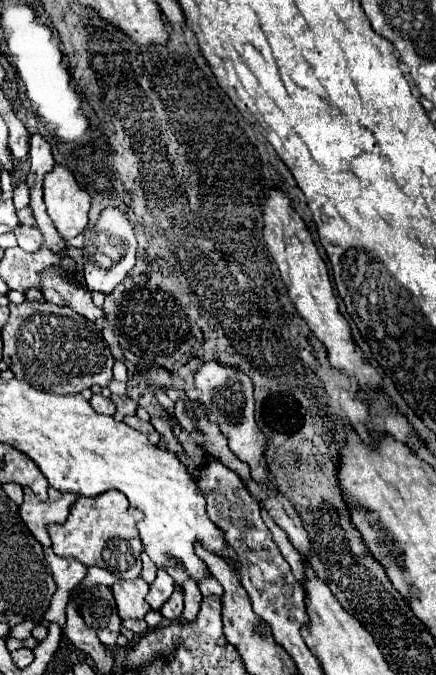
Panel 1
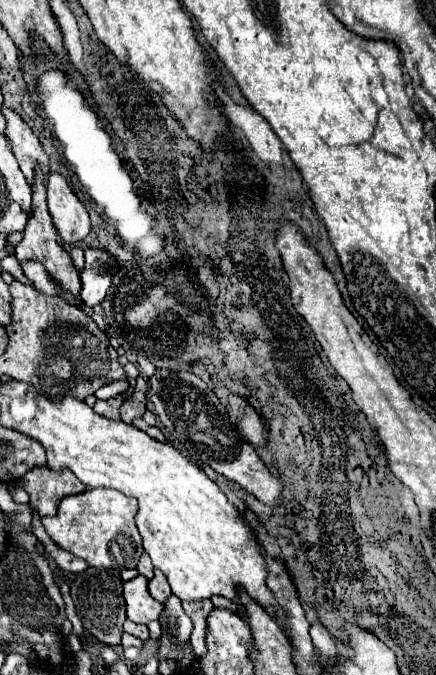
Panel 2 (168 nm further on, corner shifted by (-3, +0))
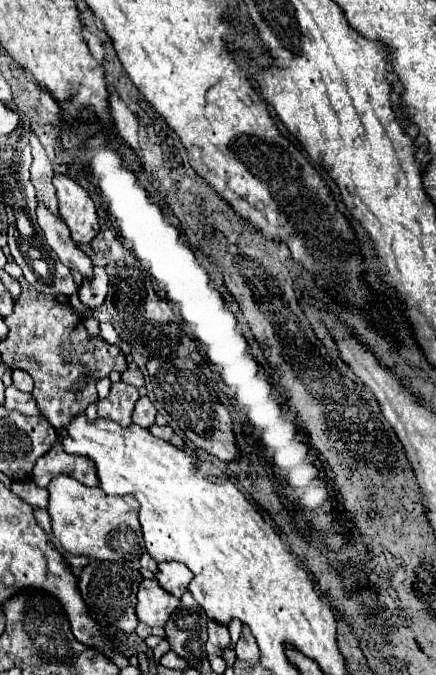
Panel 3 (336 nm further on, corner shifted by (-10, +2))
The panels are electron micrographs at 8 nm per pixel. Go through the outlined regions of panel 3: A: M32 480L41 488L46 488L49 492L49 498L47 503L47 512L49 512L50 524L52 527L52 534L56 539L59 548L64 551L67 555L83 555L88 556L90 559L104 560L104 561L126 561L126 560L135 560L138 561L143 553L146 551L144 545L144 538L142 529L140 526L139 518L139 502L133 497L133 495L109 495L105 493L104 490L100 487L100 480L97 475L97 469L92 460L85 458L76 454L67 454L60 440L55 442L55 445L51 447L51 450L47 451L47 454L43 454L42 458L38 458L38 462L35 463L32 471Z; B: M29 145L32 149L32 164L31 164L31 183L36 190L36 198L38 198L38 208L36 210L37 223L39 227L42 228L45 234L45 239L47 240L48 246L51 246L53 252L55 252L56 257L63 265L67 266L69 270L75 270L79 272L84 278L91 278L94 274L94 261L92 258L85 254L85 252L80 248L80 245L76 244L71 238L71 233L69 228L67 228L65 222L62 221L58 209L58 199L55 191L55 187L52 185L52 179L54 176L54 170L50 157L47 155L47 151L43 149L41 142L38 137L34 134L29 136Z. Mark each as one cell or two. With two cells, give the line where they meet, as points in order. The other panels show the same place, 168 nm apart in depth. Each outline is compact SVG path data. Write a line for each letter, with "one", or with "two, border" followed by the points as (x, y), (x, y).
A: two, border (99, 485), (85, 485), (69, 474), (60, 473), (46, 487)
B: two, border (38, 201), (49, 210), (59, 217)

